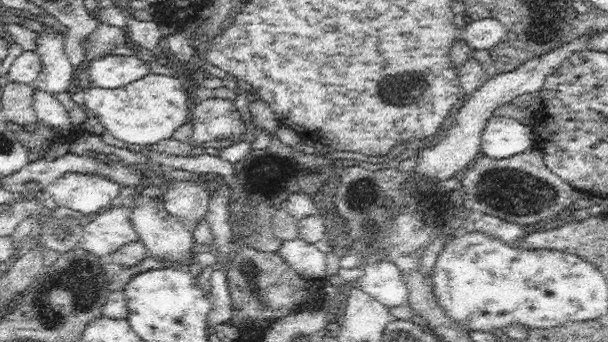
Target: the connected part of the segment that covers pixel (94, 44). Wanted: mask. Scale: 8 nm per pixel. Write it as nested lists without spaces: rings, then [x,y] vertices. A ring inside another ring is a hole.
[[[100,23],[86,40],[84,54],[87,63],[104,56],[104,52],[123,45],[126,42],[126,28]]]

